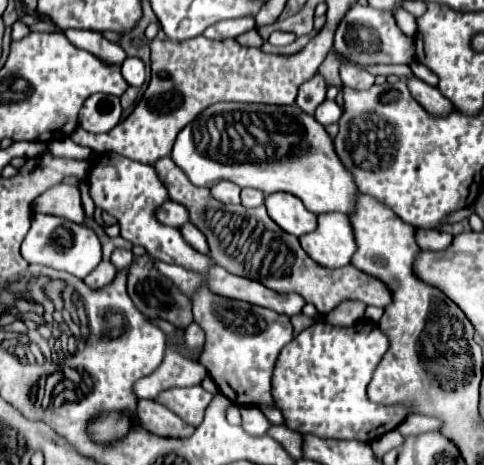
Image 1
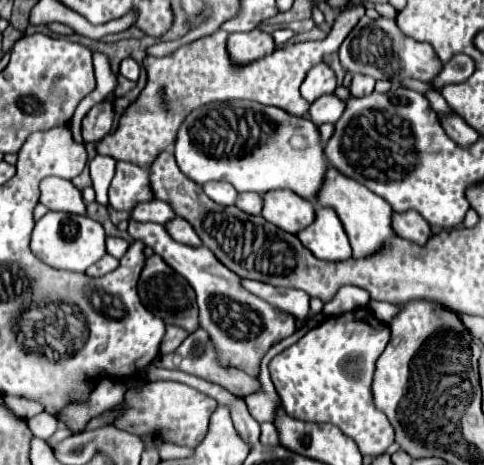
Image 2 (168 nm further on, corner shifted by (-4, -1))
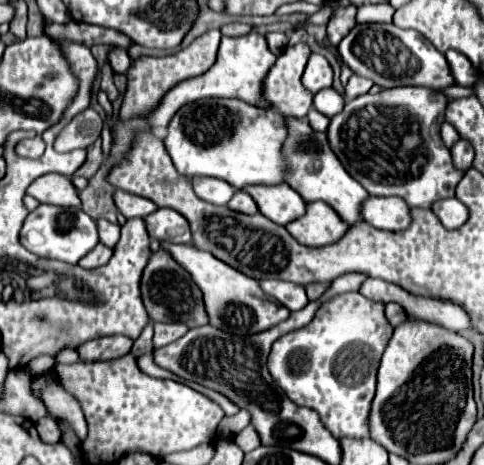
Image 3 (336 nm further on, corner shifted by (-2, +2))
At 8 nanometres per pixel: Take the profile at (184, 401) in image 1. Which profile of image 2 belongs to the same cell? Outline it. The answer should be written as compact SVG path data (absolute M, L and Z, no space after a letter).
M129 381L123 405L127 405L127 409L113 423L117 429L129 431L133 435L141 435L141 433L159 429L163 433L165 441L169 441L169 443L197 447L207 433L209 417L211 417L213 409L217 407L217 401L189 385L183 385L177 381L149 381L141 389L135 387L135 381Z

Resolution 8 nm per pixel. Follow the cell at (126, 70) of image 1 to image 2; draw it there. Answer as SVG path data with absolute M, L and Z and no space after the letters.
M129 57L129 59L123 59L119 73L121 73L123 77L131 79L131 81L137 81L137 79L139 79L139 65L137 65L137 61L131 59L131 57Z

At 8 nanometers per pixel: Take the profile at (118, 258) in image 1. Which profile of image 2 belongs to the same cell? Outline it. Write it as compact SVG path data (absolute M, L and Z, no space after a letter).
M107 237L107 253L113 255L115 259L121 259L129 249L129 243L125 239L119 239L119 237Z

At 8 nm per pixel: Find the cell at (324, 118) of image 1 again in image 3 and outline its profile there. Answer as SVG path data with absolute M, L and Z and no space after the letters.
M323 88L315 94L313 98L313 106L325 114L325 116L333 116L333 114L339 114L339 110L343 108L343 98L333 90L333 88Z

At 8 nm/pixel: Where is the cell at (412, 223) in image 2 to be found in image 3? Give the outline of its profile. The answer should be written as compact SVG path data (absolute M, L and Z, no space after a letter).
M367 196L361 204L361 216L369 224L381 230L405 230L411 224L409 208L405 206L403 198L379 198Z

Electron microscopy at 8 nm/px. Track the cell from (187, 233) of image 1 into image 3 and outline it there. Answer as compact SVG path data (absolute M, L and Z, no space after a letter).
M157 208L155 214L145 218L145 224L151 238L173 244L191 244L189 222L171 208Z

